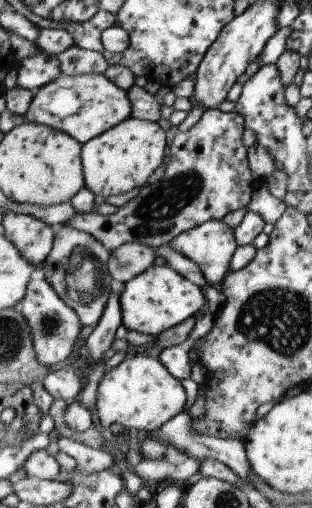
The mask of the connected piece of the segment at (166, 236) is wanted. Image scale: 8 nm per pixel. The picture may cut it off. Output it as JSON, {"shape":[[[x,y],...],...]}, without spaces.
{"shape":[[[236,107],[232,108],[232,111],[229,112],[222,112],[219,109],[206,111],[193,127],[190,127],[187,131],[183,131],[181,129],[172,139],[170,151],[167,152],[167,167],[161,179],[154,179],[149,184],[146,184],[133,199],[128,201],[123,207],[120,207],[118,212],[115,212],[114,214],[105,215],[94,210],[89,213],[78,213],[77,215],[74,215],[66,225],[95,236],[110,252],[119,249],[126,243],[140,243],[151,246],[153,249],[157,249],[159,246],[171,243],[174,239],[178,238],[178,236],[182,235],[184,231],[189,231],[194,227],[200,226],[201,224],[214,219],[222,220],[226,214],[230,214],[230,212],[234,212],[234,210],[240,210],[240,208],[245,208],[247,210],[247,206],[250,204],[254,193],[262,184],[264,184],[264,182],[262,180],[256,180],[253,175],[253,170],[251,169],[250,164],[251,148],[246,147],[246,144],[242,142],[244,128],[248,128],[248,123],[245,120],[245,116],[240,111],[237,111]]]}

